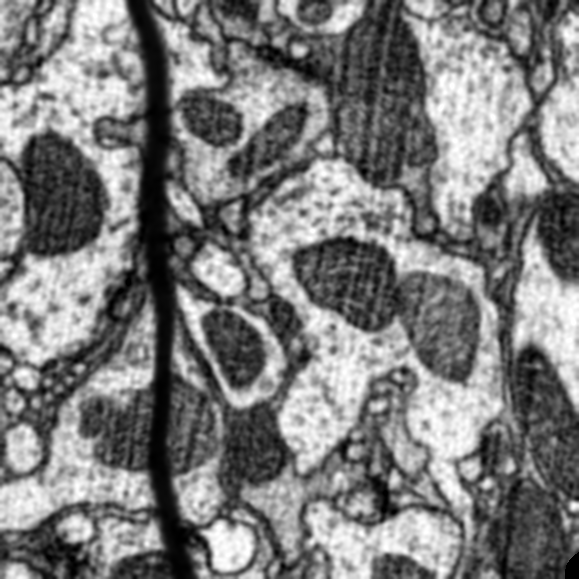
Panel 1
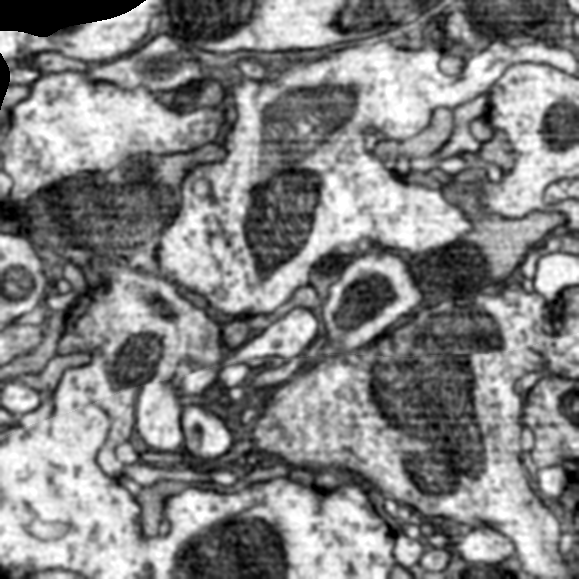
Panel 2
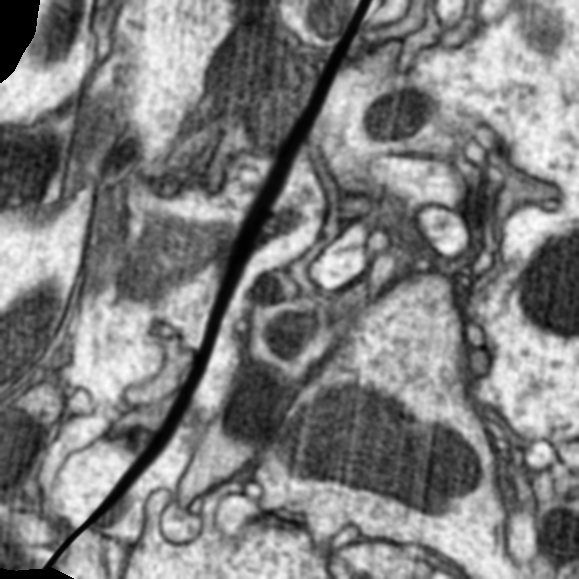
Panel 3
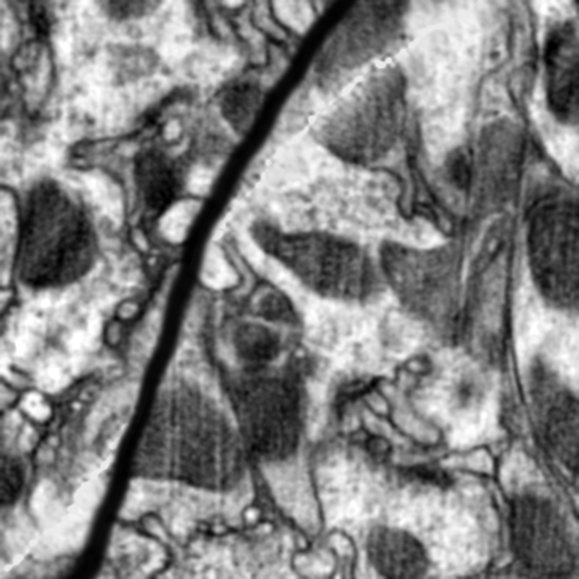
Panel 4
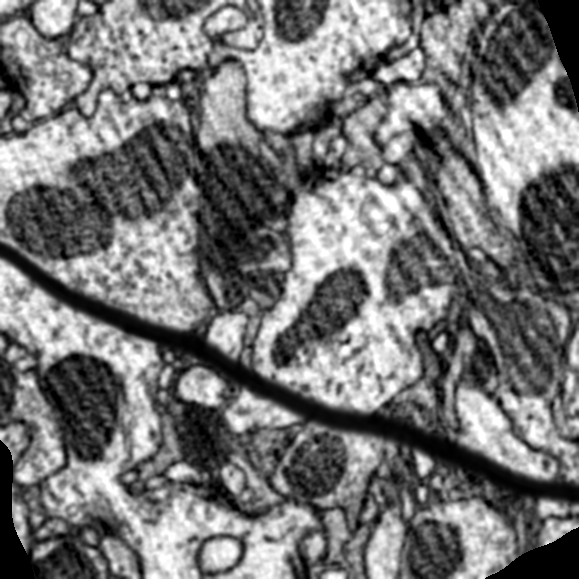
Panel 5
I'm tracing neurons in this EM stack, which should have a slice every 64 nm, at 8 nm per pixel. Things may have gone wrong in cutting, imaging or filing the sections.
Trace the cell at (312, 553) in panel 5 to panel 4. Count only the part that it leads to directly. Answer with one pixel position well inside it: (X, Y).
(219, 26)

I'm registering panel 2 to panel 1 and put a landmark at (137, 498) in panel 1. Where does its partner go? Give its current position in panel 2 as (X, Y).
(510, 435)

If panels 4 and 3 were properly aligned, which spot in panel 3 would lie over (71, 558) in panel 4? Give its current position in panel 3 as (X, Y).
(476, 578)

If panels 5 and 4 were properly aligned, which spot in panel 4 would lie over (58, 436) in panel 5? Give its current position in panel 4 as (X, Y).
(16, 221)

